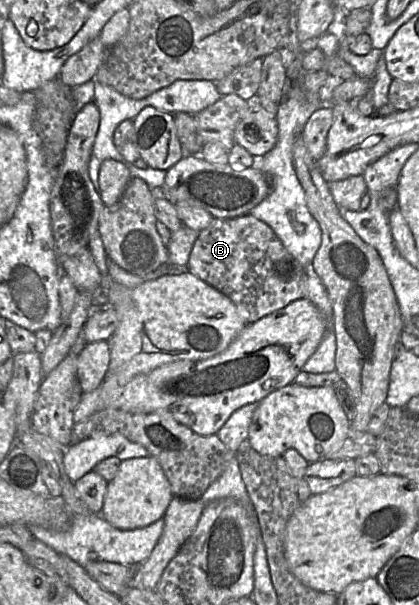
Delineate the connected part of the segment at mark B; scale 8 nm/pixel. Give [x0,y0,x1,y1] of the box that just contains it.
[187,213,306,324]

